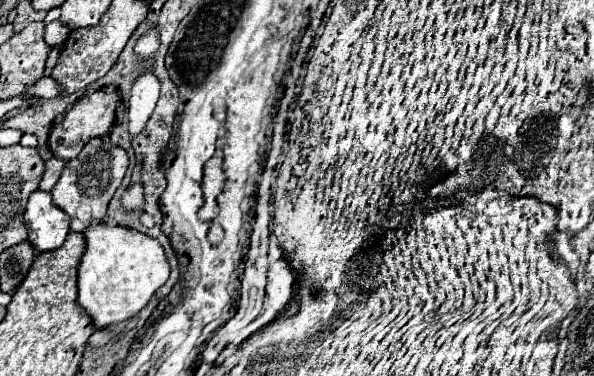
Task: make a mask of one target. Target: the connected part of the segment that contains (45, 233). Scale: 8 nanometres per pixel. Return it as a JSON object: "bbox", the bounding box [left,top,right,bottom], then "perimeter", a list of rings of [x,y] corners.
{"bbox":[25,190,71,252],"perimeter":[[[35,190],[35,192],[29,196],[27,210],[25,210],[25,226],[27,226],[27,230],[29,230],[29,242],[31,242],[39,252],[59,248],[59,246],[65,242],[65,236],[67,236],[67,232],[69,232],[69,220],[71,220],[71,218],[51,202],[51,192]]]}

